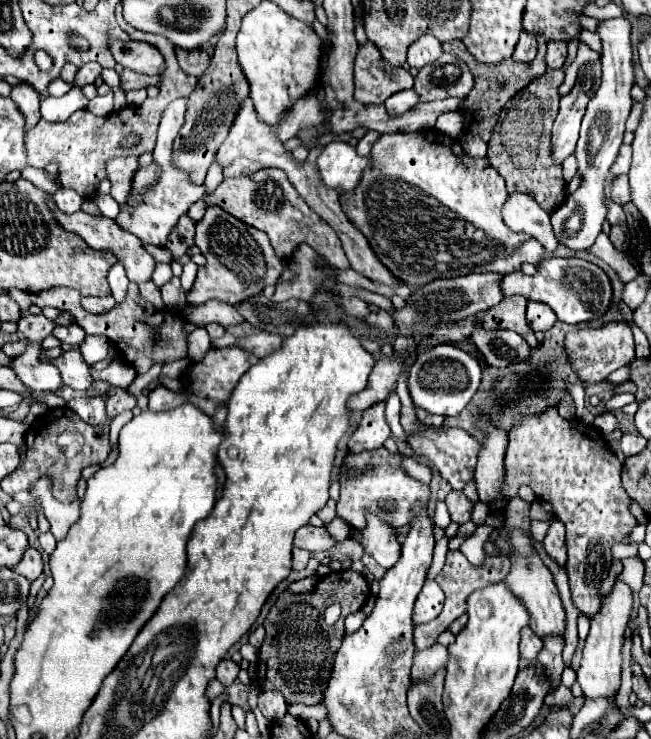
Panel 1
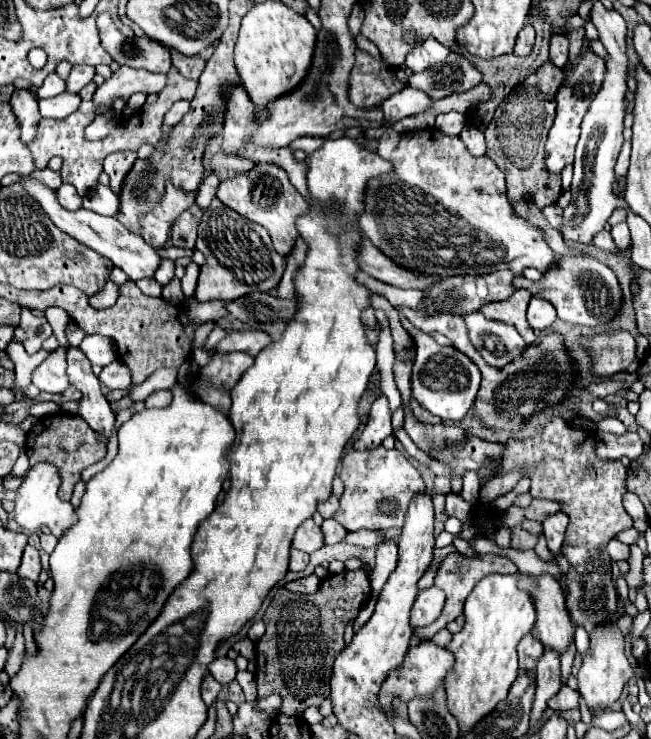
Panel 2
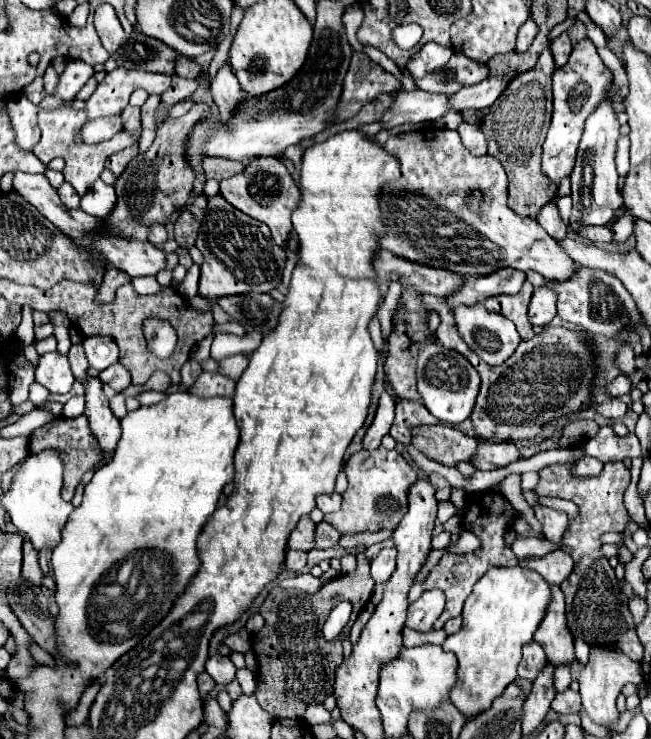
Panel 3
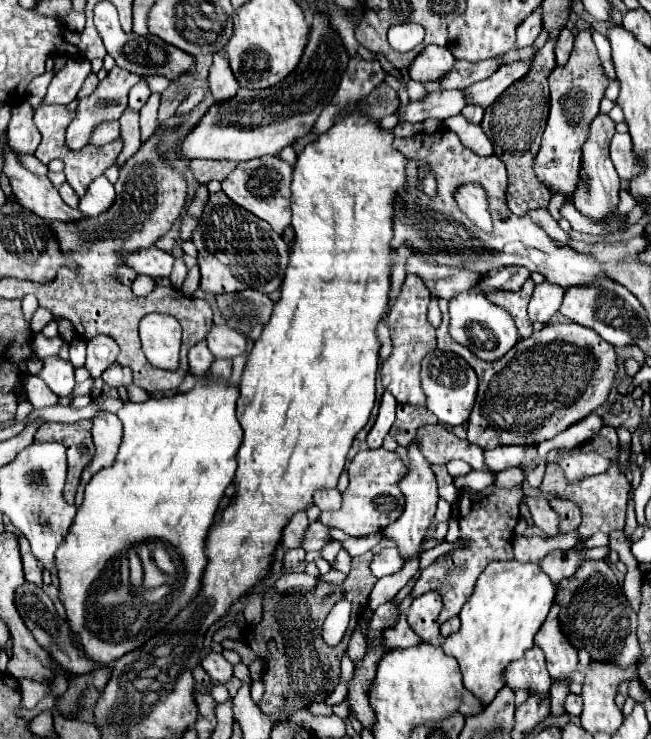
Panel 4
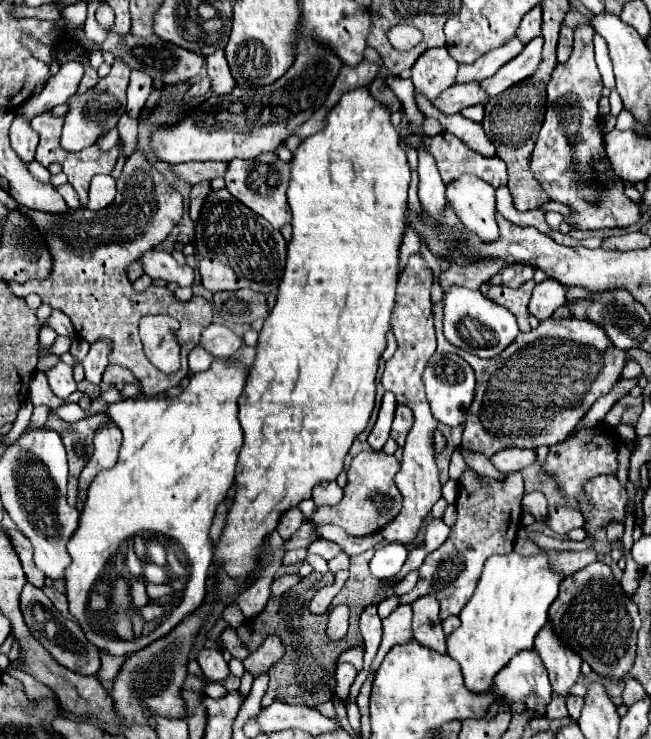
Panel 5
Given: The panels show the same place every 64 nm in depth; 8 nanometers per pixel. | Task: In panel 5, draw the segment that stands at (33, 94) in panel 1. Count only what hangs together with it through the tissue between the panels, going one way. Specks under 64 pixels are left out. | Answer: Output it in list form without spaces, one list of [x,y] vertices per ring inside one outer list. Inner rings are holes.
[[[16,114],[10,126],[10,144],[12,144],[12,150],[24,160],[24,164],[32,162],[38,146],[38,132],[30,128],[30,122],[22,114],[20,116]]]

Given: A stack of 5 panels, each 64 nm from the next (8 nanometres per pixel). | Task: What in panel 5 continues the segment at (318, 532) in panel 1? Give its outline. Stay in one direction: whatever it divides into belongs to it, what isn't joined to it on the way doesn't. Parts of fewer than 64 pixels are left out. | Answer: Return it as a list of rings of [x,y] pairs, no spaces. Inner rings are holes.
[[[292,508],[292,510],[288,510],[288,512],[280,518],[278,534],[282,536],[284,542],[288,542],[302,524],[304,524],[304,514],[302,514],[298,508]]]

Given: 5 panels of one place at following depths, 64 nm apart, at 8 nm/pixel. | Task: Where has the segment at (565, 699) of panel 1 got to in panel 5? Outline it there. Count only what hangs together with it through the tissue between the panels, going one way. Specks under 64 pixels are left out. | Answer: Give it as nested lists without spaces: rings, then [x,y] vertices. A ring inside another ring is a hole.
[[[568,696],[568,700],[566,700],[566,706],[568,706],[568,712],[570,712],[570,718],[572,718],[574,722],[580,718],[582,704],[584,704],[584,700],[582,700],[580,696]]]

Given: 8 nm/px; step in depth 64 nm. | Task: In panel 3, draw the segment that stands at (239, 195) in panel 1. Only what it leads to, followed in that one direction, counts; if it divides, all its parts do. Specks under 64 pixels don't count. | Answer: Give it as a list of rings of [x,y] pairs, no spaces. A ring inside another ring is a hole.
[[[272,156],[254,158],[244,168],[244,172],[220,182],[220,196],[224,196],[234,208],[248,214],[250,218],[264,222],[270,228],[274,242],[284,248],[284,242],[288,240],[292,232],[290,214],[300,204],[300,192],[282,160],[272,158]]]

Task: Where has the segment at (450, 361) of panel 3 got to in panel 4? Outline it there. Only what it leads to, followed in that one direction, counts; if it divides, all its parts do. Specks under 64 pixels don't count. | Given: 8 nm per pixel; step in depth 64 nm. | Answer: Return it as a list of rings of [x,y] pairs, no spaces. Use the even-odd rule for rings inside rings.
[[[432,350],[422,360],[420,378],[422,378],[422,390],[426,394],[426,408],[438,418],[440,424],[458,426],[468,420],[476,400],[478,378],[474,368],[464,358],[456,356],[454,352]]]

